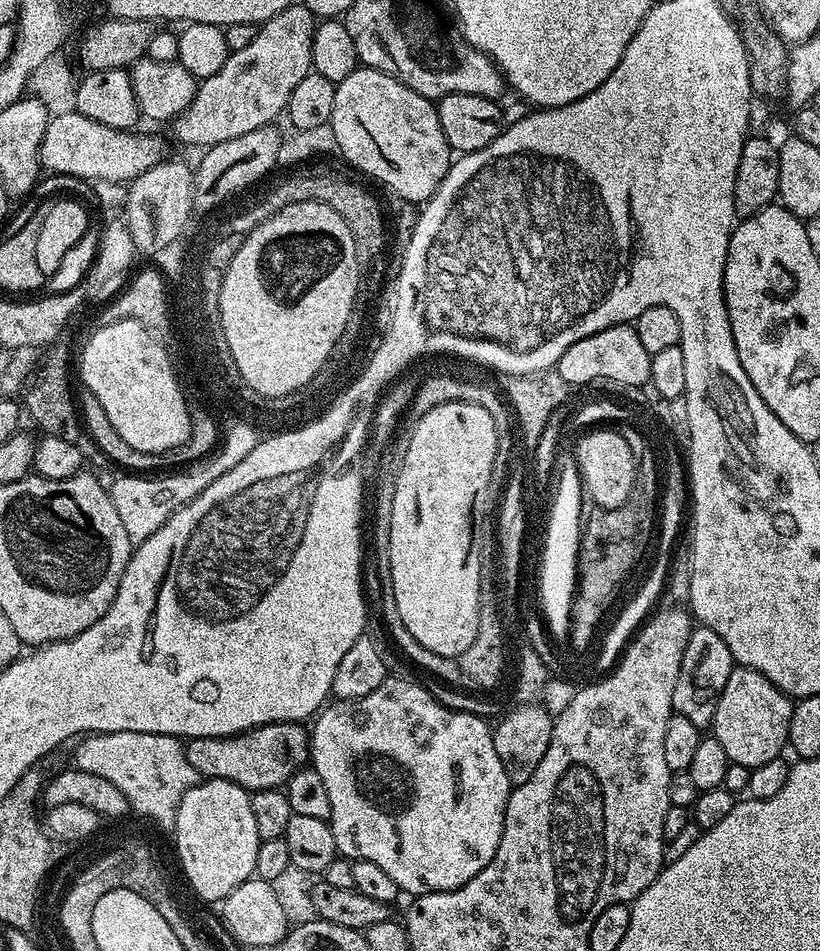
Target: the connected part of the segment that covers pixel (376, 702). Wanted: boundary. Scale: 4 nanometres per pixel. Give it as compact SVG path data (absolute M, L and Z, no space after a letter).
M396 674L389 675L388 679L382 682L382 686L378 686L378 690L362 698L336 700L321 708L310 724L310 767L318 770L322 786L326 786L326 795L330 797L330 823L337 853L351 861L374 862L389 878L398 882L401 893L408 895L409 892L409 897L412 898L431 892L449 892L458 890L458 886L466 886L470 878L477 876L492 861L498 850L510 791L506 770L502 770L502 758L498 758L498 750L494 750L493 729L490 724L488 728L488 724L489 721L483 716L456 712L452 708L442 706L432 697L431 691L425 685L423 688L422 685L415 684L412 680L403 680Z

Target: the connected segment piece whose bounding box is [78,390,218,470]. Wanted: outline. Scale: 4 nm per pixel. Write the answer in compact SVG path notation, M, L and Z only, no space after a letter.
M87 390L81 391L78 396L78 412L82 417L82 428L94 443L100 447L100 452L104 456L109 456L116 464L121 464L124 470L172 470L177 466L185 463L184 456L188 462L195 462L202 457L209 455L217 447L218 444L218 428L216 432L217 418L211 411L201 411L199 416L192 418L192 433L190 438L181 448L174 450L166 450L165 452L143 452L142 450L134 450L134 446L122 442L118 430L114 430L114 426L110 426L110 418L106 418L106 410L102 410L102 402L98 402L98 398L94 398L94 394Z

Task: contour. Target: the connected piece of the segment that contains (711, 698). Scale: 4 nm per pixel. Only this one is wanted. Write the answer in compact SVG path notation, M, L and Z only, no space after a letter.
M703 626L693 627L686 642L682 670L674 686L673 713L694 722L694 726L702 730L707 729L714 718L714 710L718 710L718 698L722 698L722 690L726 690L726 678L730 678L733 667L730 646L726 646L726 642L722 642L722 638L714 634L714 630Z

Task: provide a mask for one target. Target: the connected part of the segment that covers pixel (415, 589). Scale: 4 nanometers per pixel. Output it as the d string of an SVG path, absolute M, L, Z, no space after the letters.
M461 400L434 406L415 423L408 449L404 452L404 465L399 466L396 473L388 548L391 588L402 626L414 634L416 641L434 654L459 658L466 646L474 642L474 634L478 634L480 612L474 603L474 558L470 554L470 530L474 527L474 509L489 475L498 463L495 448L501 433L487 410Z

